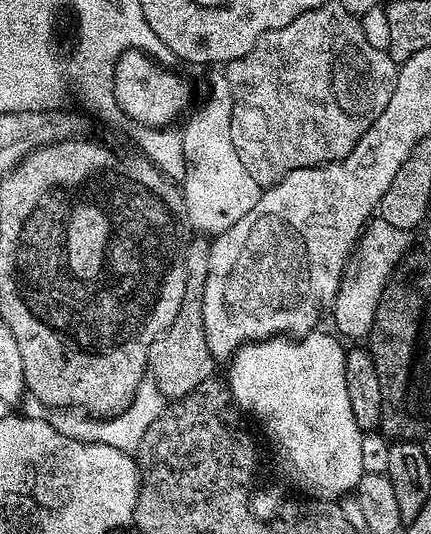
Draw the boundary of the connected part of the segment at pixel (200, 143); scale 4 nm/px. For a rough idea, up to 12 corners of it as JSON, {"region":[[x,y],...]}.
{"region":[[217,71],[182,128],[183,218],[224,233],[262,187],[230,139],[232,96]]}

